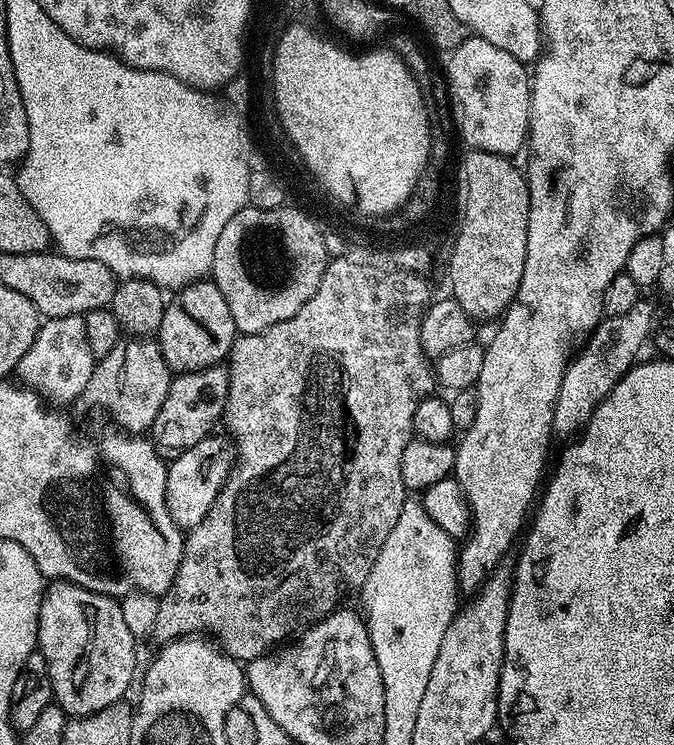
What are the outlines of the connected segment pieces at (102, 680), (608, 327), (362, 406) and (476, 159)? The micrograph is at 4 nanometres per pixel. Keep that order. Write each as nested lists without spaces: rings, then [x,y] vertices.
[[[68,580],[49,583],[44,589],[40,617],[38,618],[38,650],[46,658],[48,673],[52,682],[52,695],[55,703],[69,717],[98,714],[98,710],[106,710],[106,706],[114,706],[114,702],[125,699],[129,694],[128,687],[132,679],[137,679],[136,644],[138,637],[130,634],[126,622],[122,618],[120,600],[98,594],[94,590],[86,590]]]
[[[644,298],[636,303],[634,310],[626,310],[626,314],[604,316],[592,329],[585,339],[589,340],[585,342],[584,349],[569,359],[562,386],[558,390],[552,419],[552,434],[557,441],[571,441],[583,429],[592,417],[592,411],[608,397],[610,390],[614,390],[617,382],[641,359],[640,351],[643,350],[644,343],[649,343],[653,331],[652,308]]]
[[[335,257],[329,259],[314,298],[310,298],[310,302],[306,302],[306,306],[302,306],[302,310],[298,310],[294,318],[286,318],[286,322],[278,322],[249,336],[237,335],[226,364],[228,401],[222,417],[223,423],[228,423],[233,436],[231,439],[238,449],[234,460],[234,474],[228,477],[224,489],[208,511],[208,516],[202,518],[197,528],[187,533],[184,560],[170,590],[165,592],[160,600],[158,618],[154,620],[152,627],[153,641],[167,642],[178,640],[182,636],[207,634],[215,638],[219,647],[235,660],[247,662],[264,656],[277,646],[283,645],[289,638],[295,637],[301,630],[317,624],[342,602],[340,600],[344,596],[354,590],[359,591],[364,586],[378,558],[378,550],[382,550],[390,530],[394,530],[394,522],[398,522],[398,514],[402,514],[406,489],[400,467],[402,450],[406,450],[406,446],[414,439],[414,410],[418,410],[418,402],[429,395],[438,384],[433,365],[429,357],[424,355],[424,348],[420,344],[420,327],[434,296],[423,278],[419,272],[383,268],[356,259]]]
[[[472,150],[467,153],[467,164],[464,164],[467,216],[456,232],[456,245],[448,260],[448,280],[452,283],[451,299],[456,300],[462,310],[466,310],[466,314],[476,322],[495,321],[507,312],[508,305],[516,299],[516,291],[522,282],[522,270],[526,266],[528,182],[525,173],[521,169],[519,172],[512,163],[507,156]]]

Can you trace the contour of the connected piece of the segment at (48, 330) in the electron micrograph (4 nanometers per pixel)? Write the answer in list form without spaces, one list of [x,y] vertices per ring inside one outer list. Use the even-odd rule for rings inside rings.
[[[53,316],[41,323],[34,346],[30,346],[22,362],[18,362],[15,375],[21,376],[27,387],[39,392],[53,405],[64,406],[60,404],[72,404],[83,397],[97,363],[96,357],[90,354],[88,327],[83,316]]]

